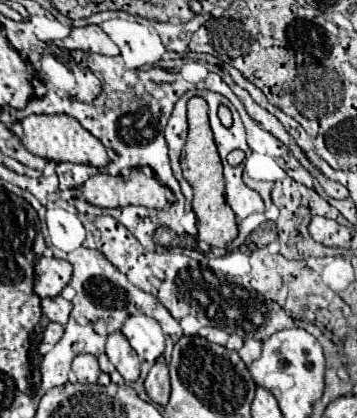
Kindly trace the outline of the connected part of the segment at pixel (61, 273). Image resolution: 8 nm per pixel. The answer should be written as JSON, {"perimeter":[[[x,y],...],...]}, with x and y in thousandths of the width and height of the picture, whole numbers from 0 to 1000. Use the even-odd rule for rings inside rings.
{"perimeter":[[[120,610],[98,634],[98,701],[109,711],[160,711],[193,677],[199,653],[193,624]]]}

